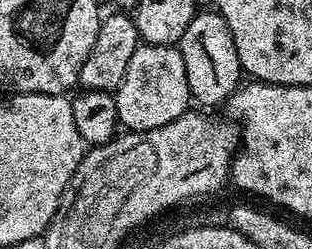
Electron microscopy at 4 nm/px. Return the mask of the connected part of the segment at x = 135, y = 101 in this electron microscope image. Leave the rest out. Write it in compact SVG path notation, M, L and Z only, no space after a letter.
M139 44L136 52L132 52L132 60L128 60L128 72L124 72L124 80L118 85L114 99L119 123L130 132L164 128L164 124L172 124L172 120L187 113L191 109L192 99L188 88L188 71L184 68L184 56L178 51L178 47L164 44Z

